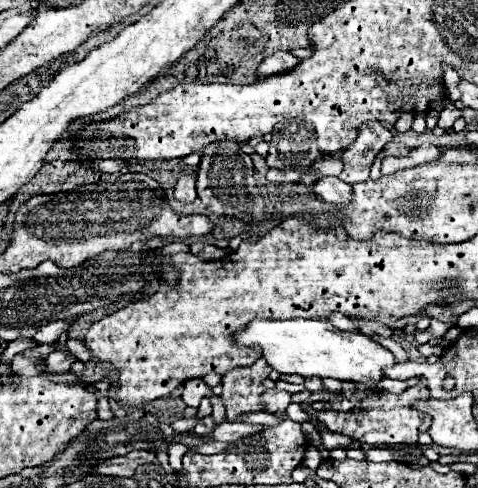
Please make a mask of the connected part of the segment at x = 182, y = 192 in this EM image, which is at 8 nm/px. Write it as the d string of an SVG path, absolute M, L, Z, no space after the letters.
M183 174L173 190L173 198L179 200L181 204L191 204L197 198L195 192L195 176L193 174Z

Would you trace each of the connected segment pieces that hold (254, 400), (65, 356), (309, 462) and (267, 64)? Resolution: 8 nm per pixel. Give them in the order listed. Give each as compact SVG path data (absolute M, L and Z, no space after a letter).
M259 358L251 368L235 368L229 372L229 376L223 376L221 400L227 410L225 422L237 422L241 414L265 410L261 404L261 394L265 390L263 380L269 378L271 370L273 368L267 364L267 360Z
M51 352L51 356L47 356L47 366L51 372L69 372L71 364L77 360L77 356L73 356L71 352Z
M311 445L307 446L303 460L303 464L315 472L322 462L319 451Z
M275 52L271 56L267 56L259 68L257 68L257 76L259 78L267 78L267 76L275 76L275 74L283 74L291 68L295 68L299 64L299 58L295 58L291 52Z

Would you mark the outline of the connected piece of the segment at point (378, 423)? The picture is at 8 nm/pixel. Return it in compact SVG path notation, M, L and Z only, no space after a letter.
M425 386L407 388L401 396L387 394L387 392L371 392L363 400L363 408L359 412L333 412L333 410L319 410L315 416L331 430L345 434L349 438L355 438L369 446L385 446L385 444L417 444L417 436L421 432L427 432L431 426L431 418L423 412L415 410L415 400L421 400L421 396L429 398L429 390Z

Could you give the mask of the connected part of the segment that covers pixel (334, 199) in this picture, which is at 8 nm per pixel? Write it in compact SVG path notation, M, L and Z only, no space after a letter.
M321 178L313 184L313 190L331 204L349 204L353 196L351 186L339 178Z

